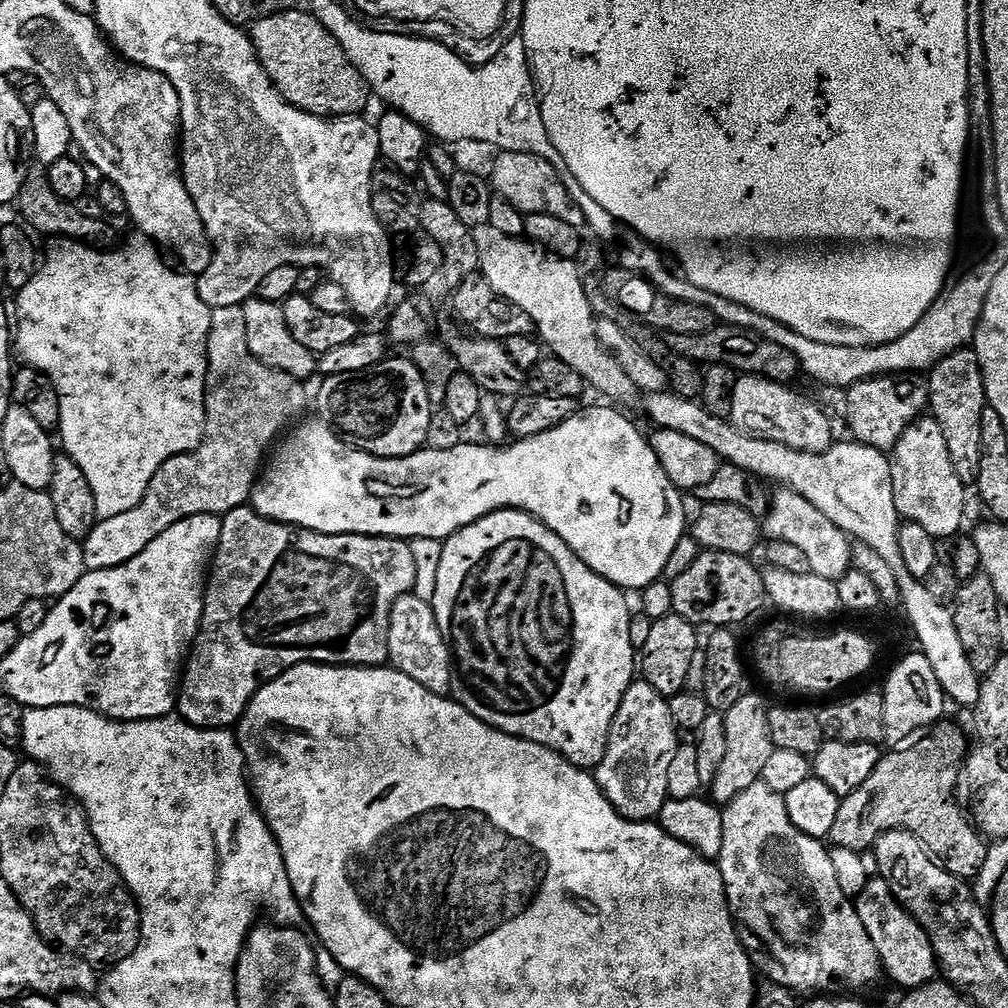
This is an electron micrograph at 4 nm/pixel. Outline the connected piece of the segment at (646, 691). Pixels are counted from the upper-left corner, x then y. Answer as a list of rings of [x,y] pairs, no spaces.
[[[633,682],[620,703],[618,714],[608,733],[608,749],[594,775],[602,794],[626,820],[652,822],[669,800],[666,777],[678,747],[678,729],[672,722],[668,700],[648,684]]]

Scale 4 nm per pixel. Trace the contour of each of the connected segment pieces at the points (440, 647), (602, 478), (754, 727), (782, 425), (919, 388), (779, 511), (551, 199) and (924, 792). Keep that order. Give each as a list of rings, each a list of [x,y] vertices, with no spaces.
[[[415,594],[400,596],[394,602],[390,614],[390,634],[388,635],[388,659],[397,672],[414,678],[426,690],[447,697],[454,688],[454,661],[452,650],[444,639],[429,601],[418,598]]]
[[[612,406],[604,407],[608,408],[585,407],[577,412],[575,416],[571,416],[566,422],[556,426],[554,430],[548,430],[546,434],[538,434],[534,438],[516,440],[503,448],[495,448],[484,442],[479,442],[480,444],[462,442],[459,446],[450,450],[439,452],[433,448],[425,447],[412,456],[397,456],[395,458],[372,456],[368,452],[358,451],[356,448],[345,444],[327,423],[304,424],[297,432],[289,431],[283,437],[283,440],[285,439],[284,445],[282,445],[282,440],[279,447],[275,449],[275,452],[277,451],[276,460],[269,459],[267,461],[262,475],[256,481],[256,486],[252,490],[250,504],[251,507],[256,509],[257,514],[265,516],[267,520],[274,520],[277,524],[290,524],[309,532],[321,532],[327,536],[386,536],[409,542],[421,540],[422,538],[445,541],[448,537],[453,536],[459,528],[470,526],[492,512],[501,512],[504,508],[515,508],[528,512],[531,516],[542,521],[549,530],[554,534],[558,534],[558,538],[566,546],[570,546],[570,550],[574,550],[574,554],[582,562],[586,562],[586,566],[590,566],[590,570],[594,570],[602,578],[606,578],[612,584],[615,584],[617,588],[621,590],[629,590],[628,588],[643,590],[663,577],[666,570],[666,562],[670,561],[670,554],[673,554],[674,546],[678,546],[680,539],[686,535],[686,520],[684,524],[685,497],[680,489],[674,487],[666,478],[666,474],[660,465],[660,459],[654,454],[652,445],[646,439],[646,436],[643,436],[620,413],[623,411],[617,410]]]
[[[746,694],[742,698],[738,698],[738,702],[734,702],[734,706],[730,706],[728,712],[723,713],[722,723],[726,726],[726,758],[722,758],[722,766],[718,766],[718,774],[712,779],[710,785],[711,799],[717,805],[726,806],[734,798],[738,798],[738,794],[742,794],[742,790],[750,790],[750,786],[754,786],[760,780],[760,774],[774,750],[768,725],[768,710],[769,705],[764,704],[762,697]]]
[[[744,374],[737,379],[732,395],[733,428],[741,430],[760,430],[756,428],[780,428],[778,439],[787,448],[799,448],[806,453],[824,452],[834,443],[832,424],[828,416],[812,400],[799,396],[786,384],[776,384],[772,380],[763,380],[760,376]]]
[[[916,374],[873,376],[847,389],[848,428],[858,444],[877,448],[882,453],[892,450],[903,434],[928,408],[928,381]]]
[[[791,490],[777,492],[780,493],[771,497],[768,515],[762,520],[763,535],[769,541],[781,540],[798,546],[798,550],[806,554],[808,568],[815,576],[835,581],[842,579],[852,568],[854,544],[847,531],[834,526],[834,522],[830,522],[830,518],[826,518],[822,510],[810,506],[810,502],[806,502],[806,498],[802,498],[798,493]]]
[[[500,152],[497,157],[490,183],[493,193],[499,199],[510,202],[510,206],[523,212],[525,217],[546,214],[575,229],[585,223],[583,210],[576,204],[576,200],[568,195],[568,187],[553,164],[529,152]]]
[[[946,721],[933,724],[929,732],[923,735],[926,737],[901,752],[885,751],[874,774],[870,774],[870,778],[866,778],[866,782],[862,782],[858,790],[841,799],[838,818],[834,818],[830,837],[835,847],[864,854],[867,853],[867,848],[869,851],[875,845],[877,838],[884,832],[909,832],[921,840],[924,847],[931,852],[932,859],[950,874],[965,882],[974,880],[986,861],[990,844],[970,819],[969,813],[965,809],[963,812],[956,801],[956,779],[960,776],[960,759],[967,757],[968,741],[966,742],[963,732],[956,725]]]

